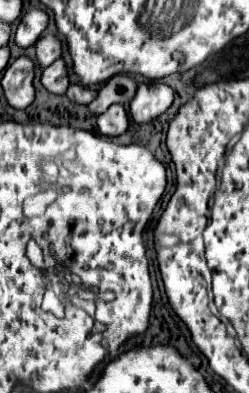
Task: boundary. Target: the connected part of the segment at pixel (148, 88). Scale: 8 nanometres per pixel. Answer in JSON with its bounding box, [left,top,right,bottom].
[128,82,174,124]

